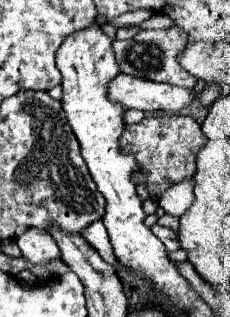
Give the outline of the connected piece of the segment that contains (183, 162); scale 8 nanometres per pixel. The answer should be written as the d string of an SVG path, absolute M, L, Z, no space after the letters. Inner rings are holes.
M148 116L134 126L126 126L120 136L122 150L136 156L140 164L140 172L134 178L136 184L144 182L150 196L160 196L172 184L194 176L196 170L196 154L200 146L206 144L202 136L200 124L190 116ZM150 172L150 174L148 174Z

